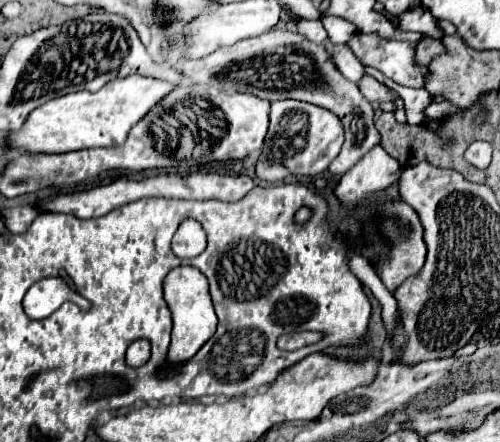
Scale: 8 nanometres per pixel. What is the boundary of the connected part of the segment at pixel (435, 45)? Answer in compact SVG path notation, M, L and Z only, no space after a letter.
M423 35L417 43L415 43L415 57L417 57L417 65L429 65L431 59L435 55L445 53L445 45L441 39L433 39L429 35Z

